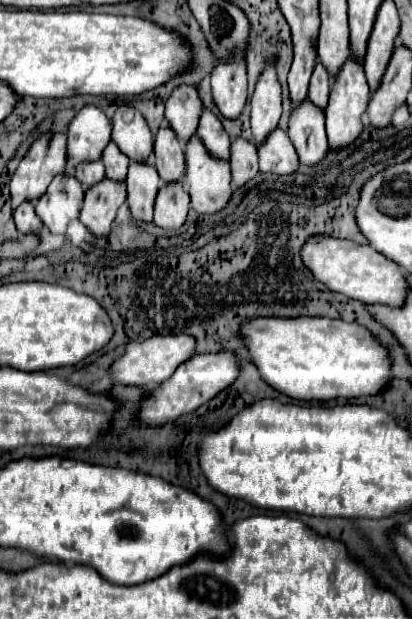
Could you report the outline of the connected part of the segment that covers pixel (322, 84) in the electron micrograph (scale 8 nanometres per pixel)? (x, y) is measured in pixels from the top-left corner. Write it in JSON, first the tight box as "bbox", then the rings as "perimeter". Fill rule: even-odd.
{"bbox":[308,61,330,109],"perimeter":[[[318,61],[314,67],[314,73],[312,73],[312,79],[310,79],[308,99],[312,99],[312,103],[316,103],[324,109],[324,105],[328,103],[328,89],[330,89],[328,69],[322,65],[322,61]]]}

